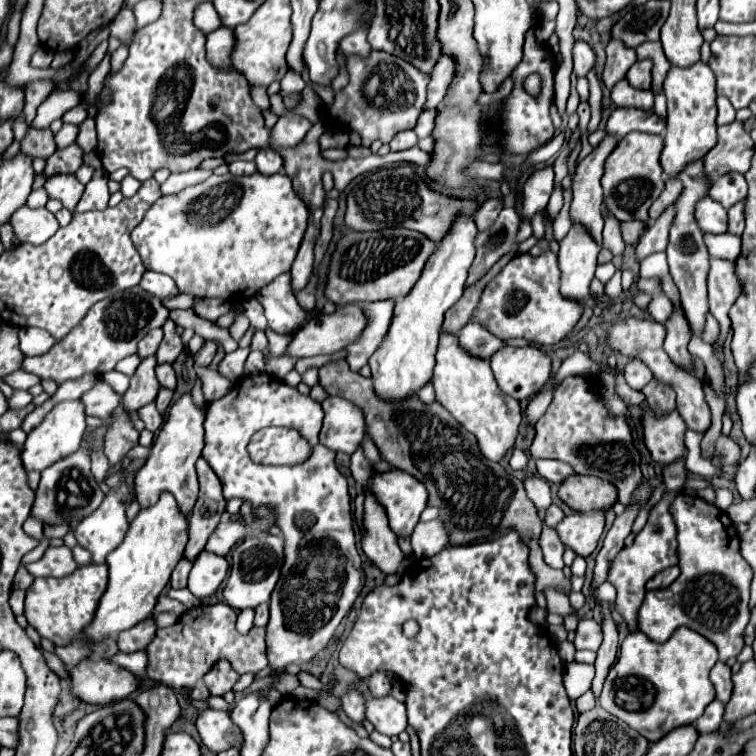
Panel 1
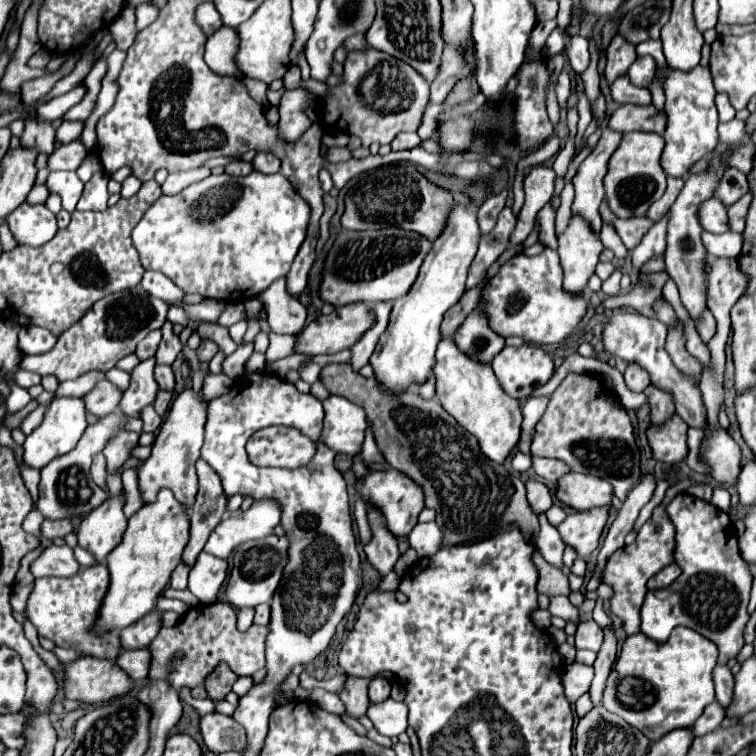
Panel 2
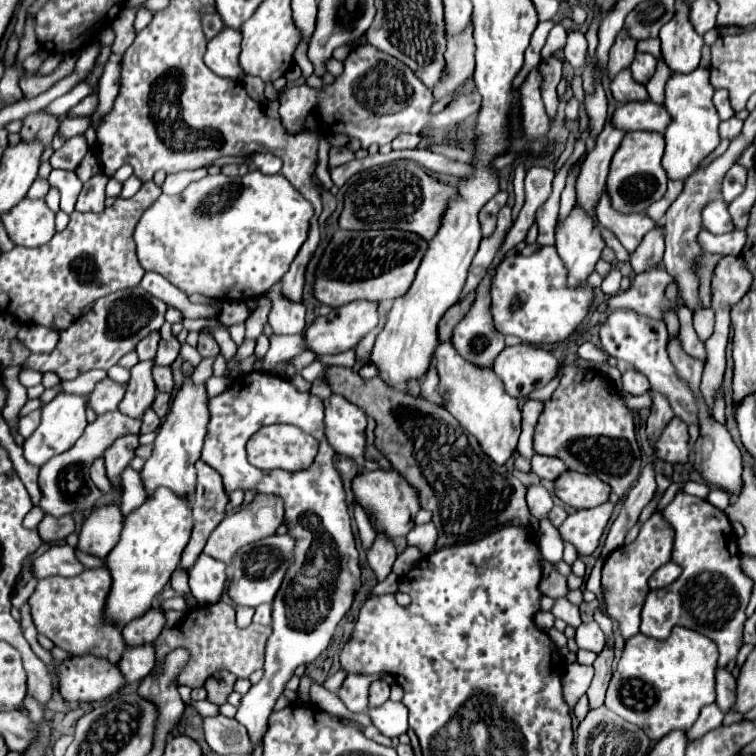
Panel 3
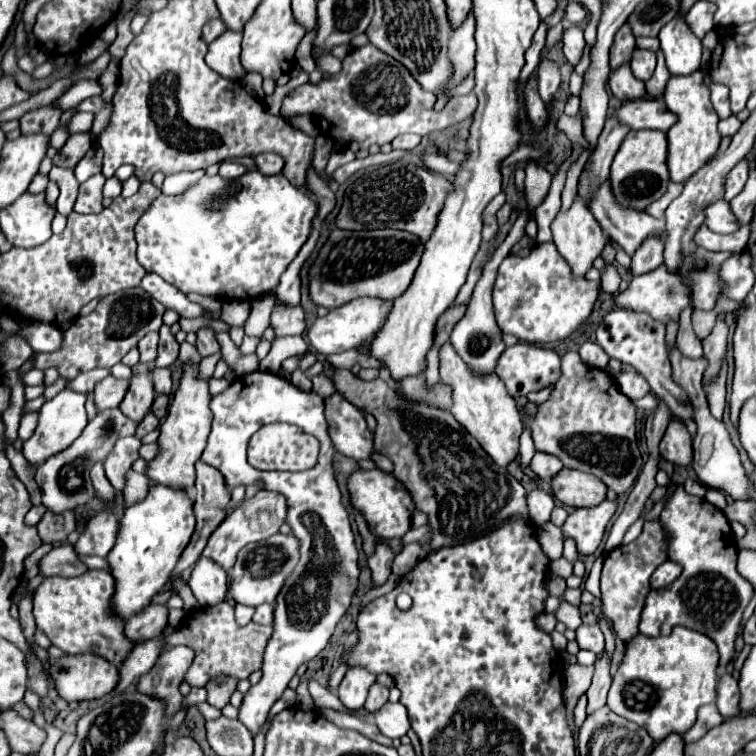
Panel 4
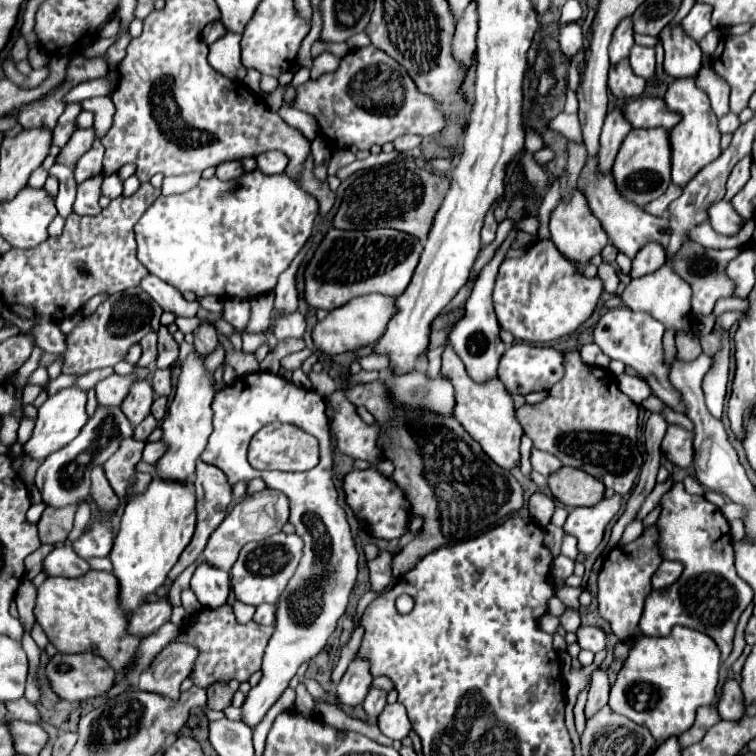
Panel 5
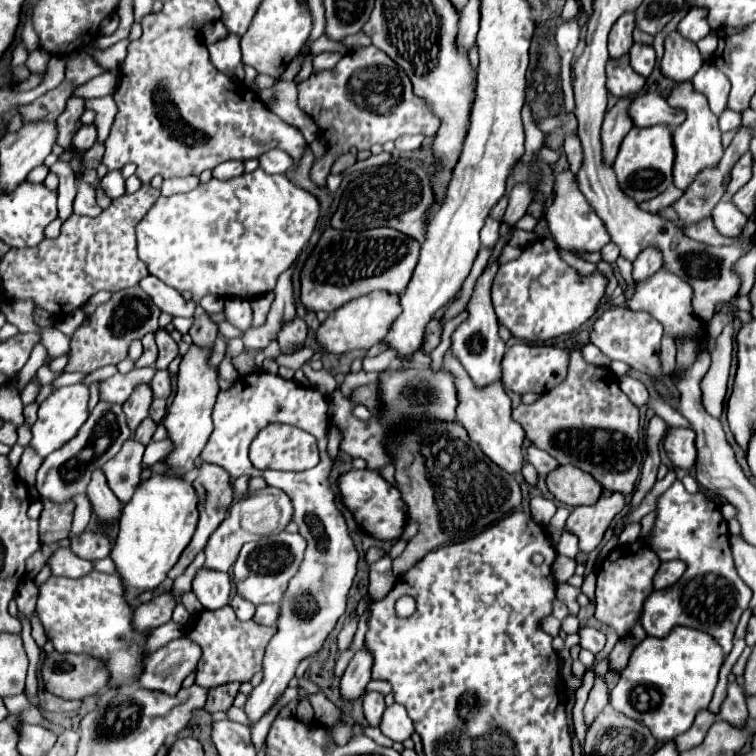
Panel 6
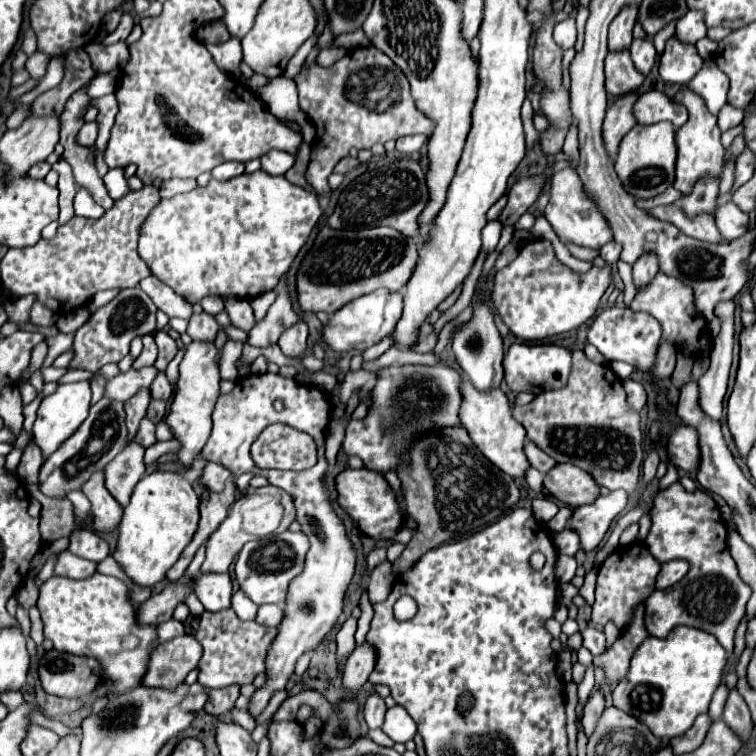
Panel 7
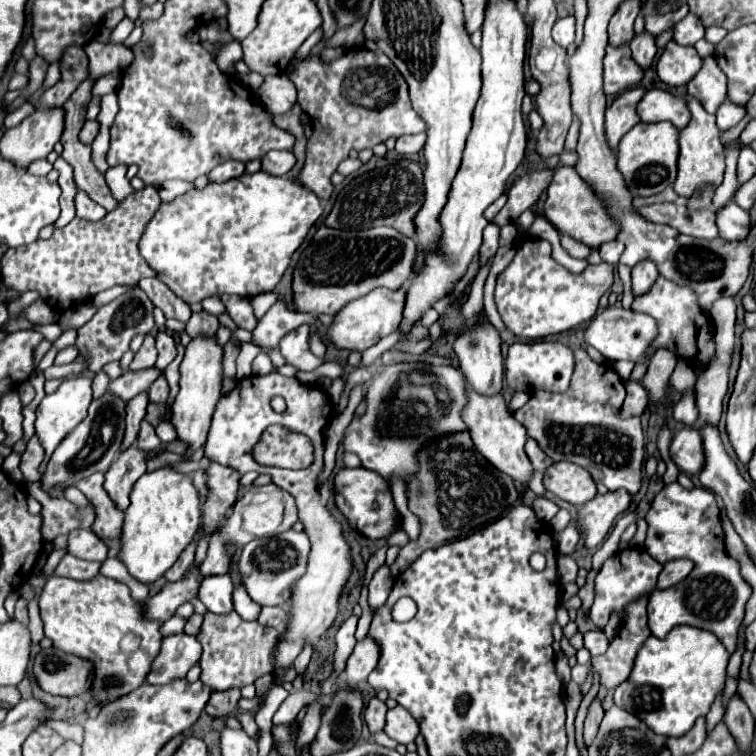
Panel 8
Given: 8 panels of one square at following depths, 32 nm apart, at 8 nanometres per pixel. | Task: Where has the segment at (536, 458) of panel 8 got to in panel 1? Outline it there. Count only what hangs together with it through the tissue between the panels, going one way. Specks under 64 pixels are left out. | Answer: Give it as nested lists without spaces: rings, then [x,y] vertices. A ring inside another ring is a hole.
[[[536,460],[536,468],[540,476],[552,484],[562,484],[566,478],[574,476],[574,468],[560,460]]]

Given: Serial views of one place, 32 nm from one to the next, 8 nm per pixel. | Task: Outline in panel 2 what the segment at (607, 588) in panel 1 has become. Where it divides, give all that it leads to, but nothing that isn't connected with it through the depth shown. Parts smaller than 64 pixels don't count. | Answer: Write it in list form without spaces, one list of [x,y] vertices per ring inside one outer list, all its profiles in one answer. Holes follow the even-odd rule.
[[[601,583],[596,591],[588,591],[585,597],[591,600],[597,600],[598,598],[601,598],[604,601],[608,601],[612,595],[613,589],[609,585]]]

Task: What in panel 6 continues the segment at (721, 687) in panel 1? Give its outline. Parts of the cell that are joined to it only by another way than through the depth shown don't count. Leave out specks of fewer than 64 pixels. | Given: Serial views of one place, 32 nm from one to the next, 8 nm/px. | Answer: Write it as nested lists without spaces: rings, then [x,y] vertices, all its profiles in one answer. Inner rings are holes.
[[[728,682],[726,688],[726,700],[720,706],[720,720],[732,722],[732,726],[744,726],[748,720],[748,710],[746,710],[746,698],[742,688],[736,682]]]

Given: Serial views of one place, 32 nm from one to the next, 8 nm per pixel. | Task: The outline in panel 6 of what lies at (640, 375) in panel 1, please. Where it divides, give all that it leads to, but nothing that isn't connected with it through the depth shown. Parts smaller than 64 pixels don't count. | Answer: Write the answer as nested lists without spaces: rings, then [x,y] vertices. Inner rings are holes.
[[[622,376],[620,378],[620,388],[624,390],[624,394],[628,394],[628,398],[632,400],[632,404],[634,406],[644,406],[646,404],[646,400],[648,400],[648,390],[646,390],[646,386],[640,382],[640,380],[636,380],[636,378],[632,378],[632,376]]]

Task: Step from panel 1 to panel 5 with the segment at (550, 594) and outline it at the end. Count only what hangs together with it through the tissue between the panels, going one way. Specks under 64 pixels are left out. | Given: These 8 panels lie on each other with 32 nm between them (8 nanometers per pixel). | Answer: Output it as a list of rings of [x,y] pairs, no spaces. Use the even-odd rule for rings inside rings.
[[[566,606],[564,608],[564,614],[560,616],[560,624],[564,626],[566,632],[576,632],[578,626],[580,626],[580,614],[578,614],[578,610]]]

